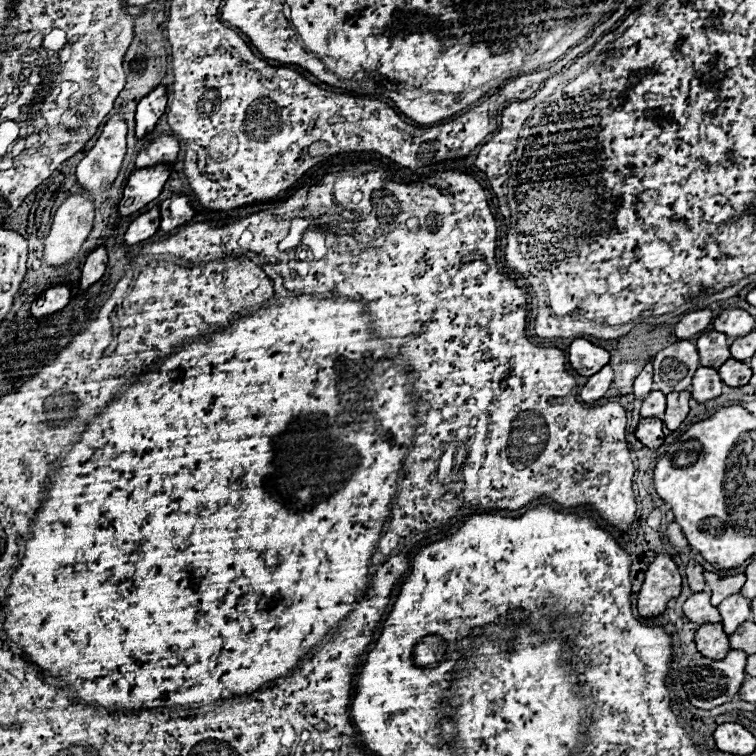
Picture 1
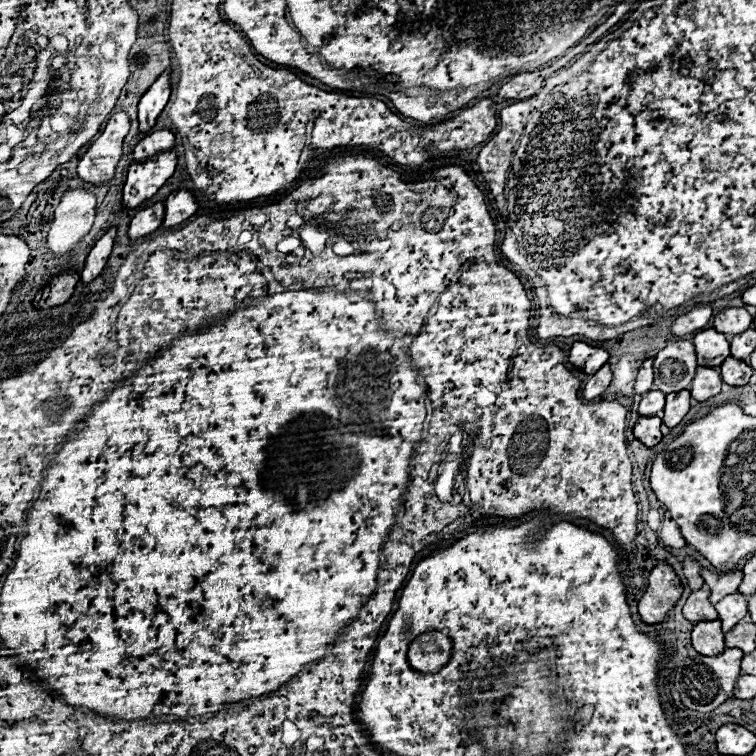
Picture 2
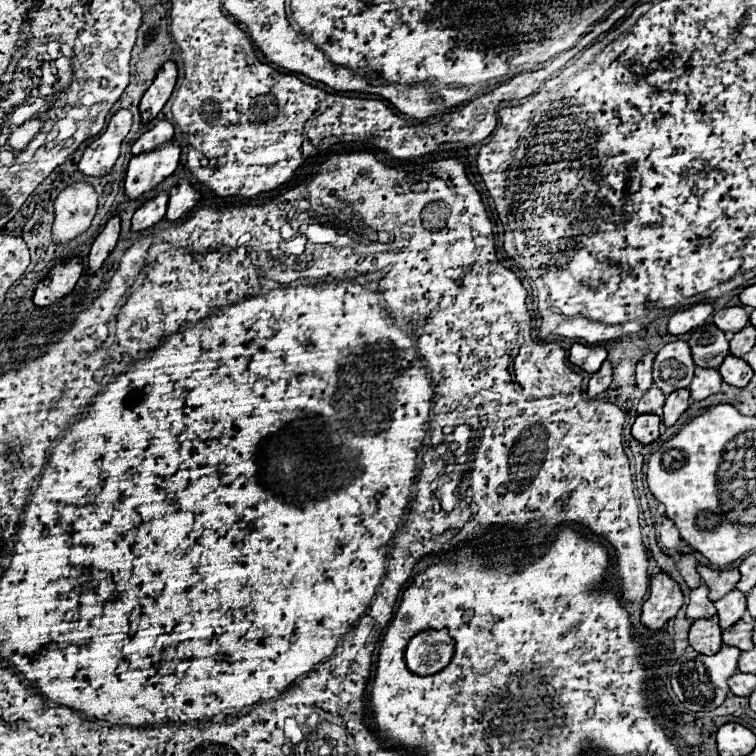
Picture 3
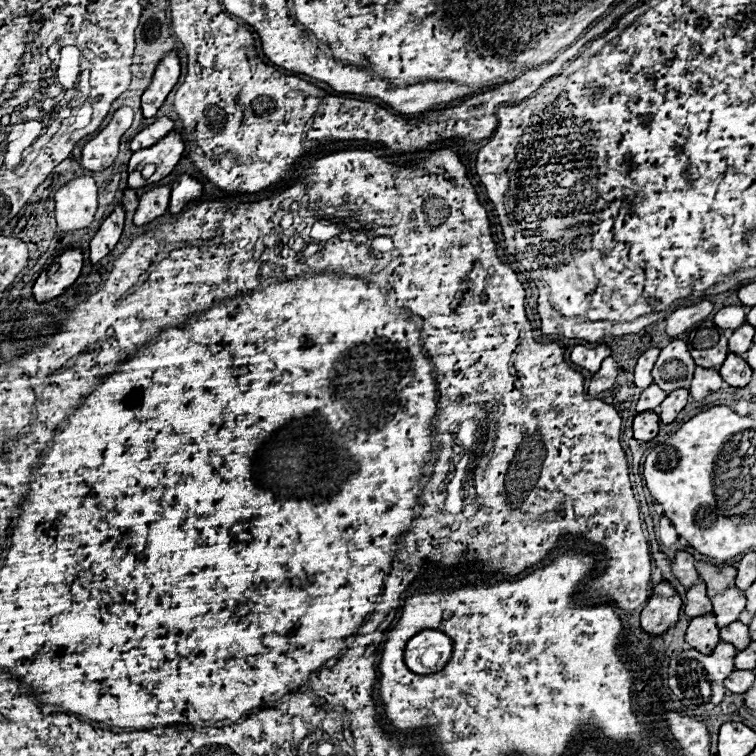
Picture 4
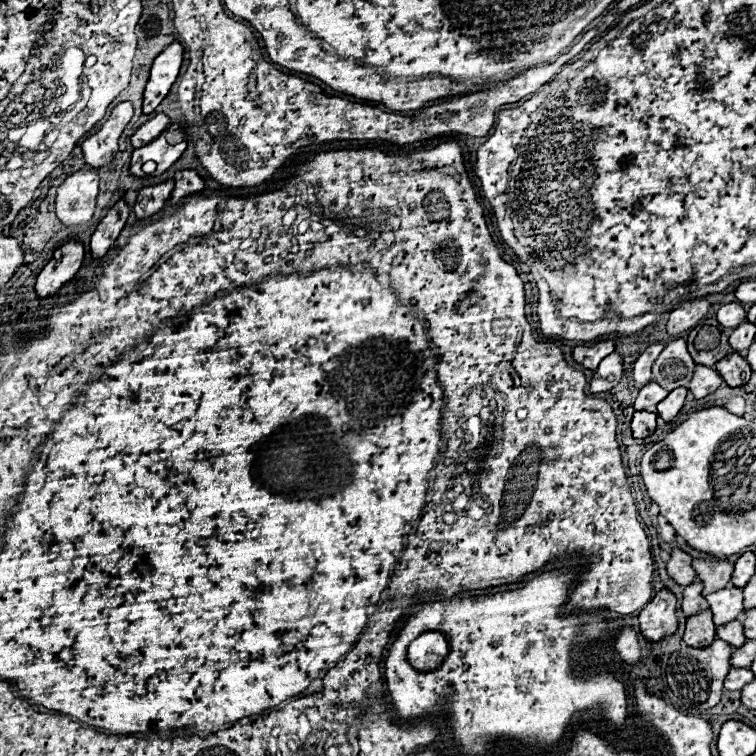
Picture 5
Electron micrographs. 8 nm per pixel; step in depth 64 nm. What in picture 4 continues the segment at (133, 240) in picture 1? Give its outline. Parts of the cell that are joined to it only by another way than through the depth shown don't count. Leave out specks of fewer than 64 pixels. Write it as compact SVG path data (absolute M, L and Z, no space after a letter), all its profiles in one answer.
M160 186L160 188L152 188L152 190L144 192L140 196L140 202L138 202L138 208L134 214L134 224L144 226L150 220L162 216L168 210L170 194L172 194L172 186Z

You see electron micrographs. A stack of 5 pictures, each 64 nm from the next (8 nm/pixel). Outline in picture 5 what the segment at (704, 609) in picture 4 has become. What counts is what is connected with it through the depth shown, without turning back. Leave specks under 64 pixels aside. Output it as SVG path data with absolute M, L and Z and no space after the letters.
M698 578L684 588L684 598L682 598L682 606L680 608L688 616L698 614L700 610L708 610L708 602L702 596L702 582Z

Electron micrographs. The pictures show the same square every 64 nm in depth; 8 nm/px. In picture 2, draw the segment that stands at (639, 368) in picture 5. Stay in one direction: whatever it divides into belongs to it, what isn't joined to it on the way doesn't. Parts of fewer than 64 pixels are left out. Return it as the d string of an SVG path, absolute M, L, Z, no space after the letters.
M652 358L644 360L640 370L638 370L638 376L636 376L636 392L638 394L644 394L650 390L652 386L652 380L654 380L654 374L652 374Z

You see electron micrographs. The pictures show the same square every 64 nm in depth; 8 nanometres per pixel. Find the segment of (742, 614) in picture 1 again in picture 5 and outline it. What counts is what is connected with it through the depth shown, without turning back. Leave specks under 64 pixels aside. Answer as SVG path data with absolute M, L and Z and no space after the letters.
M726 586L724 590L708 594L706 600L710 604L716 626L732 622L742 612L742 590L736 586Z

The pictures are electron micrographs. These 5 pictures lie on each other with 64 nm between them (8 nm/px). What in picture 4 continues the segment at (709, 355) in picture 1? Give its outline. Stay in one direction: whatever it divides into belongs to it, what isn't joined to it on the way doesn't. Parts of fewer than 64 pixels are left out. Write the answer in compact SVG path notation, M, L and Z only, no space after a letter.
M720 334L720 342L714 346L714 348L708 348L708 350L694 350L690 346L690 352L692 352L692 358L696 360L698 366L704 366L704 368L718 368L720 362L724 362L724 358L728 356L728 340L724 338L724 334Z

